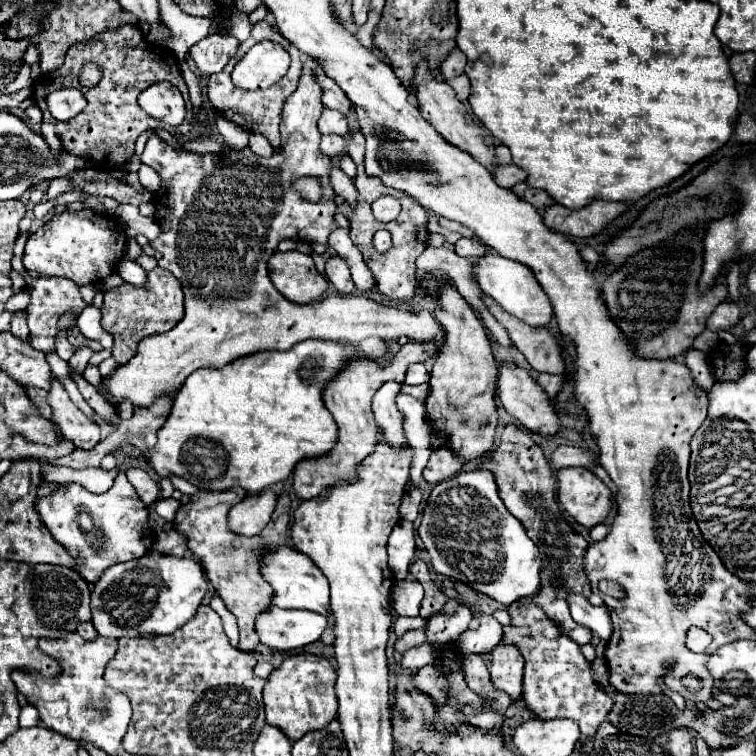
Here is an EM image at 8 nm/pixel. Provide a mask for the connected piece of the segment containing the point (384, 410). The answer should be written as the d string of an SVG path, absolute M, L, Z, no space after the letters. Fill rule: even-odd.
M385 383L381 391L377 391L373 397L373 413L377 427L393 449L403 449L409 445L403 431L403 415L395 405L399 389L401 389L399 383Z

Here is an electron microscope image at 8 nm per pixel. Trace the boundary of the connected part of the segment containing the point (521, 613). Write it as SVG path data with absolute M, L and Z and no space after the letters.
M535 603L517 605L509 609L511 625L503 627L503 643L515 645L525 659L525 677L523 677L523 701L527 709L539 717L550 720L557 717L575 719L581 727L581 737L595 735L599 723L611 711L611 697L593 681L591 665L581 653L581 647L561 633L561 629L549 621L545 611Z

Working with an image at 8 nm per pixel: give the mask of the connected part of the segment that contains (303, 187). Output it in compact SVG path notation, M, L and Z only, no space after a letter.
M301 177L299 181L295 181L295 189L313 203L321 197L321 183L317 177Z

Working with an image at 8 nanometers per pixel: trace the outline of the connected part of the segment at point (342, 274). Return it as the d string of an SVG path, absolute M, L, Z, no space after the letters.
M331 255L327 259L327 263L325 263L325 277L333 283L333 287L341 295L349 295L355 289L351 273L349 273L349 267L347 267L345 259L339 257L339 255Z

